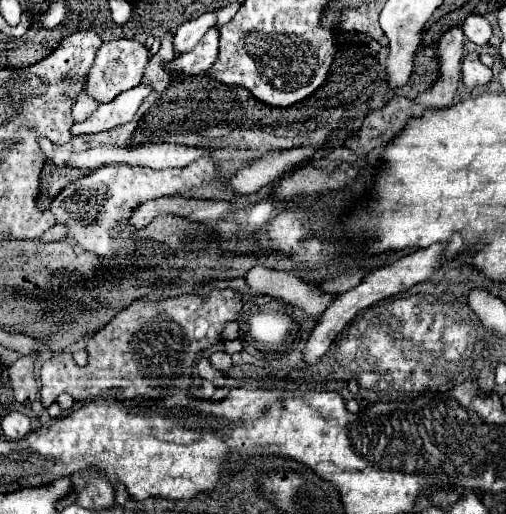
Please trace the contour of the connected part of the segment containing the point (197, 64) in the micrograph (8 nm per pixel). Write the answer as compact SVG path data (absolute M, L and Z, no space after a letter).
M209 29L205 33L205 37L195 45L195 49L191 49L189 53L167 63L165 71L171 69L171 71L183 73L183 75L201 75L207 69L211 69L213 63L217 61L217 47L219 47L219 31Z

